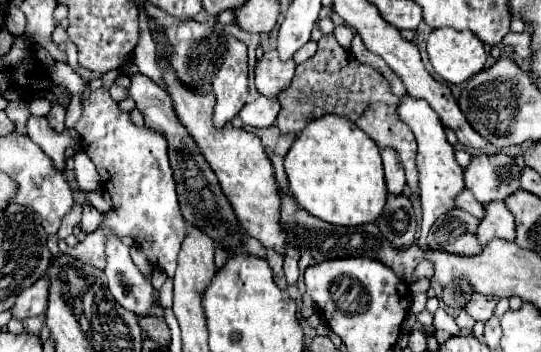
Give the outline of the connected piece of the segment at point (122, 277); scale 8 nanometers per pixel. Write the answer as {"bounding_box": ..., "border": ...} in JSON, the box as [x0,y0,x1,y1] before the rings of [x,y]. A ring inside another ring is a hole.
{"bounding_box":[104,238,158,316],"border":[[[110,238],[106,244],[106,256],[108,264],[104,272],[110,294],[120,306],[134,312],[136,316],[150,316],[150,312],[158,306],[154,298],[154,286],[130,260],[128,246],[122,246],[118,238]]]}

